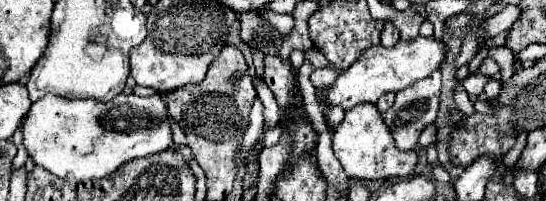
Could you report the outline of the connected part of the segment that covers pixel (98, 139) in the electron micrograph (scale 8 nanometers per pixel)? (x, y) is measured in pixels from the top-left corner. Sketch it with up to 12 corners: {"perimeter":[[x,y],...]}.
{"perimeter":[[46,94],[28,156],[60,178],[104,178],[170,146],[164,98]]}

